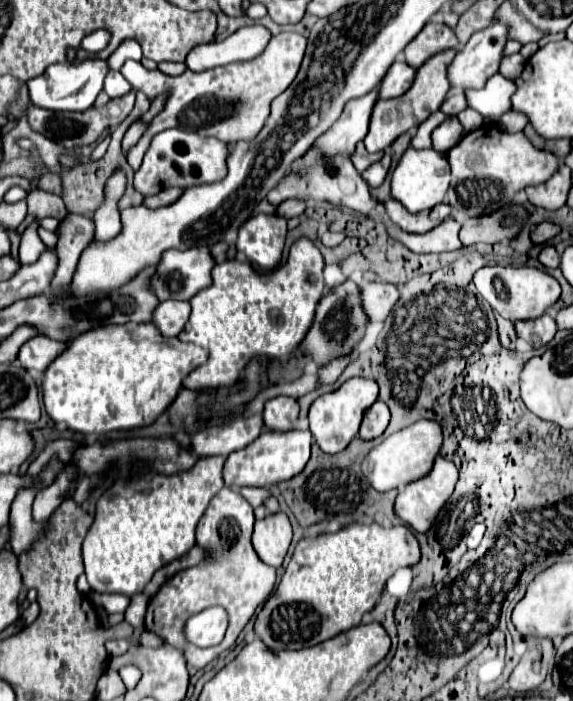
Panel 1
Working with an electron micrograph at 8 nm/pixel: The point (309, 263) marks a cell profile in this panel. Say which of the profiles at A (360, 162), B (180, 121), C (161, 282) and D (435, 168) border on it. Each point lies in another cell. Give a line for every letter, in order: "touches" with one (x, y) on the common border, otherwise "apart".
A: apart
B: apart
C: touches (208, 285)
D: apart

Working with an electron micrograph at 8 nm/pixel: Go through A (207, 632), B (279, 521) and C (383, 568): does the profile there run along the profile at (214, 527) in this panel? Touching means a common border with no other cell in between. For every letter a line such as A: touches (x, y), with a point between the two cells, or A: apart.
A: touches (227, 623)
B: touches (256, 551)
C: touches (266, 599)

